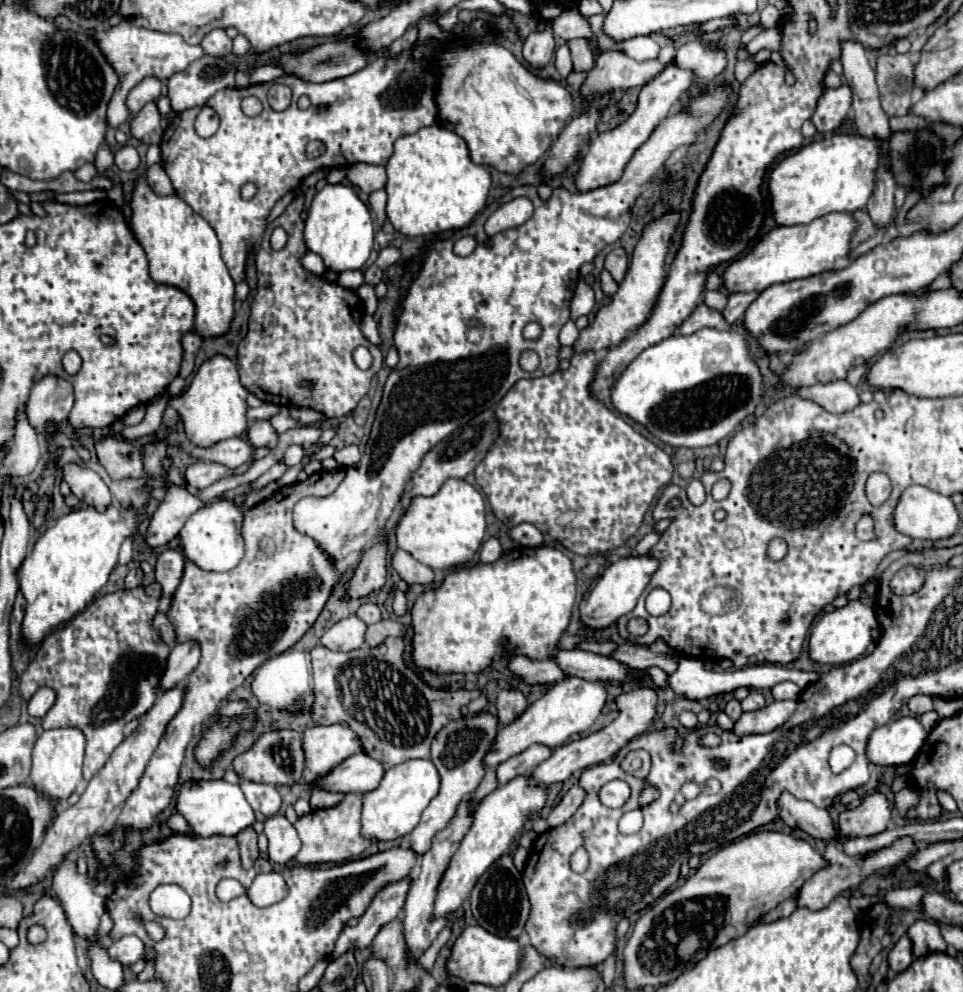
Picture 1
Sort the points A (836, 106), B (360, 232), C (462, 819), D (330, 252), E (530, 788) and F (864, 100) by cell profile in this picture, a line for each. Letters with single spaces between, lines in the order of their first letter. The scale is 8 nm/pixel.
A
B D
C
E
F

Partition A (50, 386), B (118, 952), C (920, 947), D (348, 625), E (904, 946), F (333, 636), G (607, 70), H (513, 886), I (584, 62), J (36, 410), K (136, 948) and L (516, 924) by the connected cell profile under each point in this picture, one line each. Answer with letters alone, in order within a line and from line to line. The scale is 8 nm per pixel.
A J
B K
C
D F
E
G
H L
I

